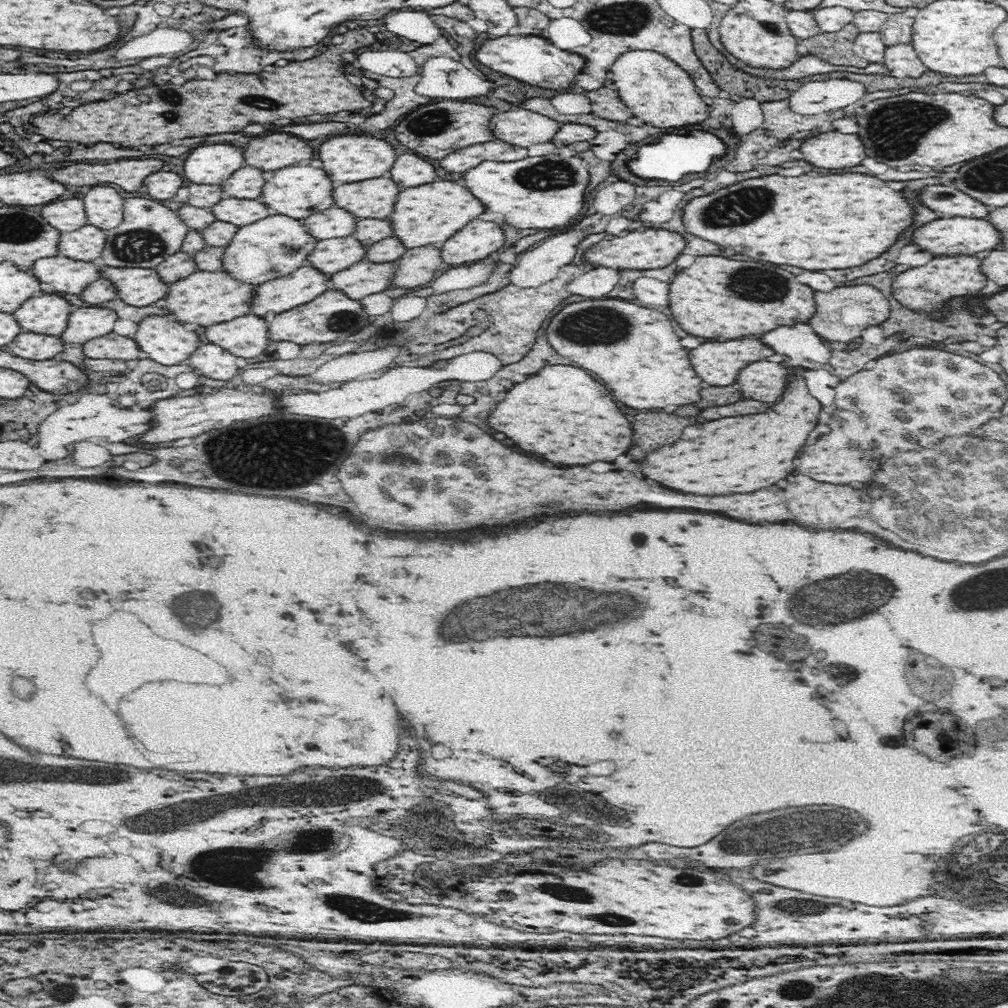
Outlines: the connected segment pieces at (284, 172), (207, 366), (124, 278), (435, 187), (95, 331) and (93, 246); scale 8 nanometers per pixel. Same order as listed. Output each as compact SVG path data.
M290 165L269 174L261 199L275 208L278 213L286 213L288 216L305 220L314 213L326 210L336 204L335 188L333 177L326 172L325 168Z
M208 343L196 349L188 363L207 377L229 381L233 376L241 373L236 360L238 356L230 350L216 343Z
M103 266L103 276L111 278L122 300L132 306L150 306L169 295L171 283L155 268Z
M437 179L428 184L414 185L400 192L390 219L395 226L395 235L407 248L436 244L441 246L456 232L461 231L471 220L486 212L484 200L480 200L461 181Z
M109 305L78 308L70 316L69 328L62 335L67 344L84 344L112 332L117 320L118 313Z
M88 224L72 232L61 232L59 254L76 260L101 260L106 242L106 231Z

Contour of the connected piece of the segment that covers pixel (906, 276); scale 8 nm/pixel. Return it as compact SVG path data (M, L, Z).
M946 256L932 258L928 264L910 268L893 280L891 290L895 299L915 315L932 320L942 320L950 314L948 302L958 296L970 296L986 288L986 276L980 272L980 260L974 256Z

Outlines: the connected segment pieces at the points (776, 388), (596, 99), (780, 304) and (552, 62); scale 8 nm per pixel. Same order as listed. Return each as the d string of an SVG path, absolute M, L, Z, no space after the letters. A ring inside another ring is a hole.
M754 362L738 372L736 380L746 398L776 402L786 384L786 370L776 362Z
M601 87L598 90L585 91L584 94L590 99L591 112L601 118L627 121L633 117L632 110L618 97L617 90Z
M698 256L694 266L672 280L670 308L686 332L716 340L764 334L796 322L806 324L816 314L814 290L800 284L788 270L758 260L738 262L720 256Z
M533 34L489 36L480 44L474 58L492 70L504 72L504 74L522 80L522 82L538 84L545 89L563 88L566 90L573 82L575 74L580 73L580 68L582 68L580 55L557 48L547 38Z

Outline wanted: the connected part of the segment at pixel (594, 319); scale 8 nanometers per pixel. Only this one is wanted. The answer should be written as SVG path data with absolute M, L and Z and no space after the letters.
M586 300L567 304L547 327L550 344L580 368L594 372L612 394L630 408L666 408L694 404L702 380L688 362L672 320L624 300Z

